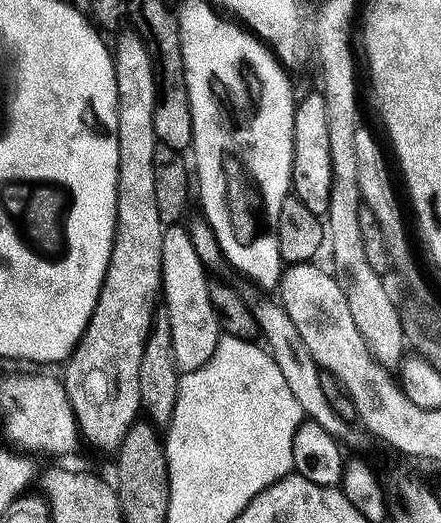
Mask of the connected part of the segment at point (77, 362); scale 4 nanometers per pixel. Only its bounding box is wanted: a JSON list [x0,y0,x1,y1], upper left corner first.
[62,32,166,451]

